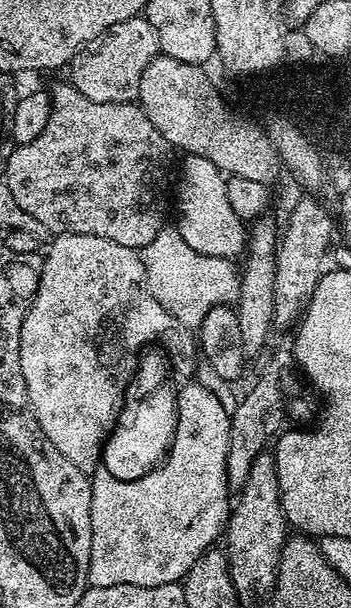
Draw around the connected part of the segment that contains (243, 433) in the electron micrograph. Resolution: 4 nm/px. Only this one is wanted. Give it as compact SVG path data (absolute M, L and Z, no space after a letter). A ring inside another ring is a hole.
M267 367L257 374L257 381L238 407L231 412L230 450L227 454L227 479L229 486L238 491L249 477L254 458L265 450L267 443L275 438L285 426L284 413L288 394L296 379L290 369Z

